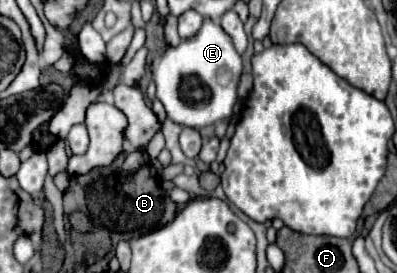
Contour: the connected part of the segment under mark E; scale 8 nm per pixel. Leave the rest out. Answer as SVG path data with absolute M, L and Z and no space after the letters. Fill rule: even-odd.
M205 20L203 28L199 30L197 36L191 40L183 40L179 46L169 46L165 54L161 56L157 68L155 68L155 84L157 84L157 98L165 104L167 118L181 126L189 128L203 128L209 124L215 124L219 120L227 120L233 114L233 104L239 100L237 98L237 84L241 76L241 56L233 48L233 42L229 36L223 32L223 28L213 22ZM189 76L197 76L203 86L209 88L203 100L199 102L187 102L185 92L183 92L183 82Z

